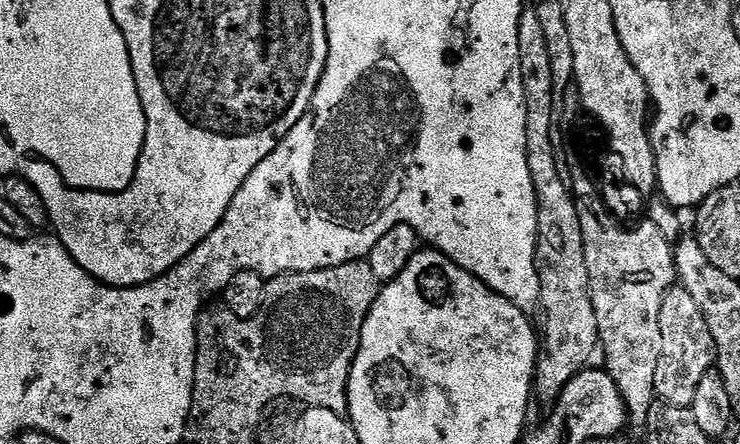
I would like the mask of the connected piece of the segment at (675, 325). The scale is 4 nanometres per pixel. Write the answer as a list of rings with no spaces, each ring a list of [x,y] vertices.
[[[679,286],[669,288],[662,298],[660,325],[662,358],[658,358],[658,374],[654,374],[656,395],[661,401],[675,407],[691,408],[698,382],[716,363],[716,347],[710,326],[706,326],[706,318],[702,318],[702,310],[698,310],[694,298],[690,298],[690,294]]]

